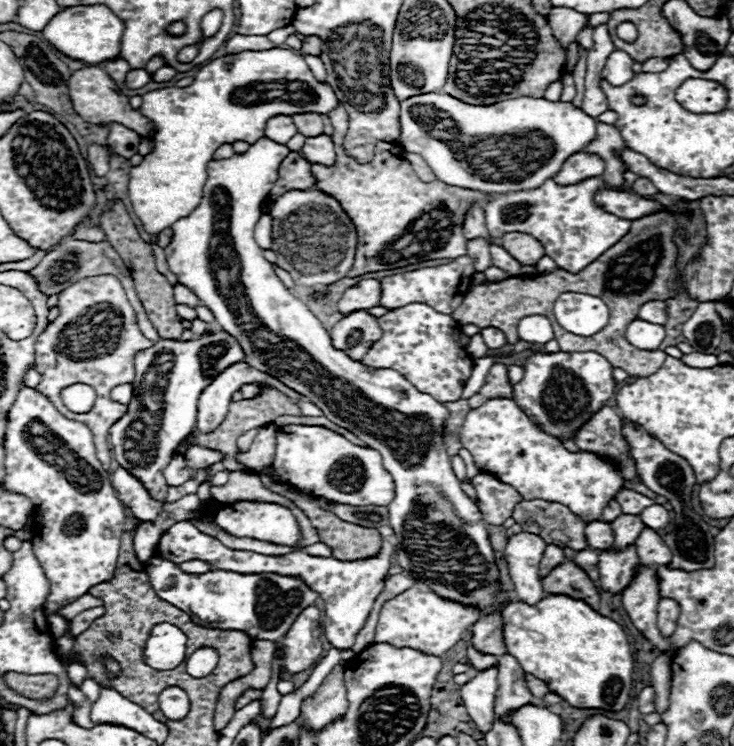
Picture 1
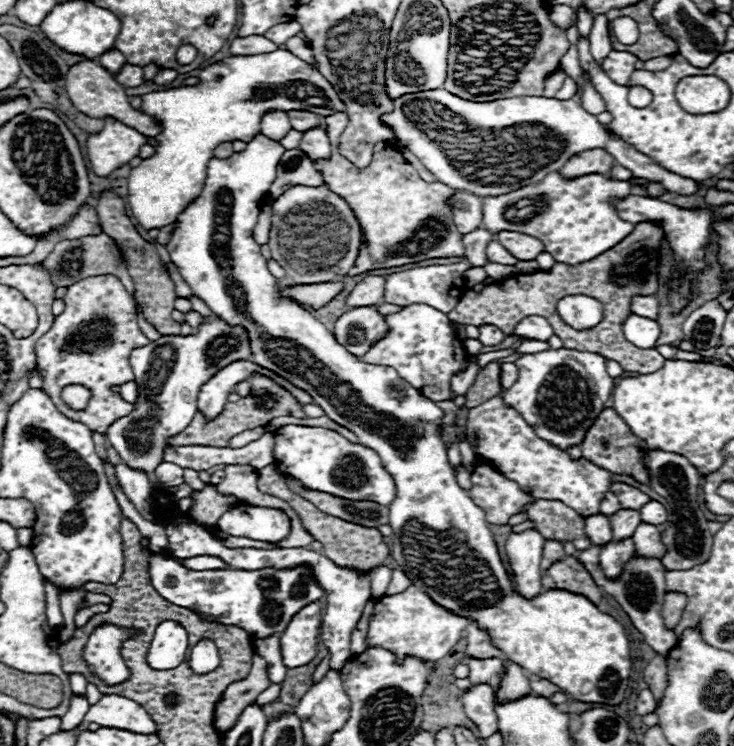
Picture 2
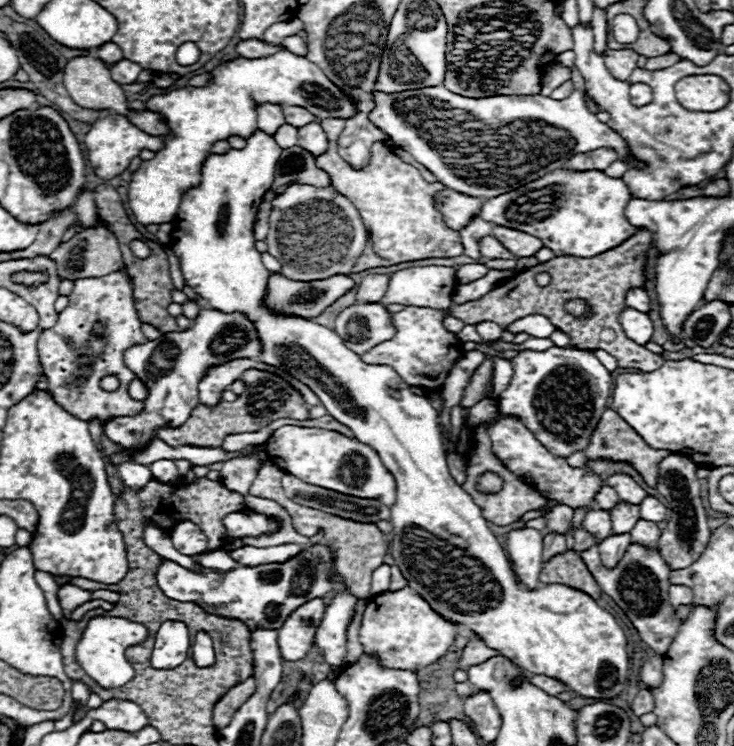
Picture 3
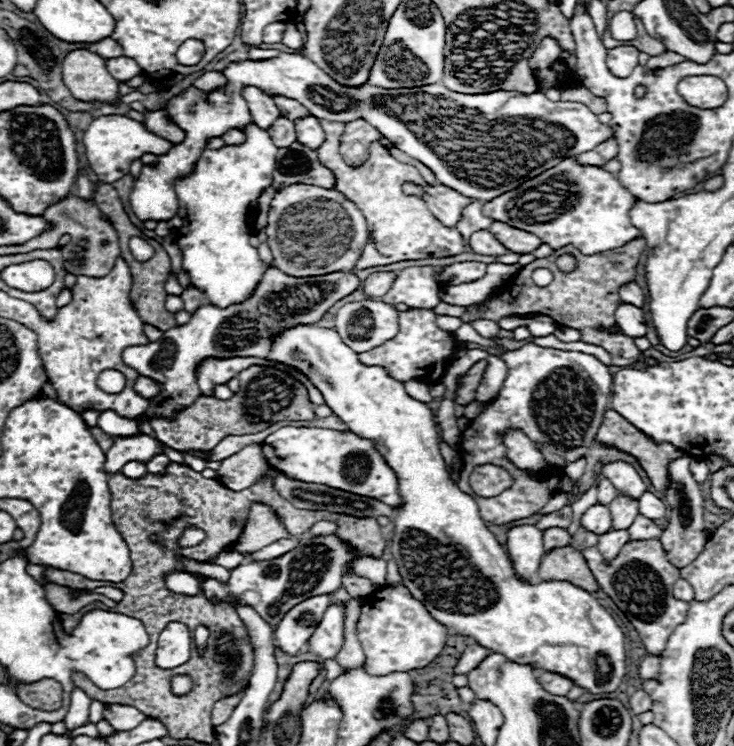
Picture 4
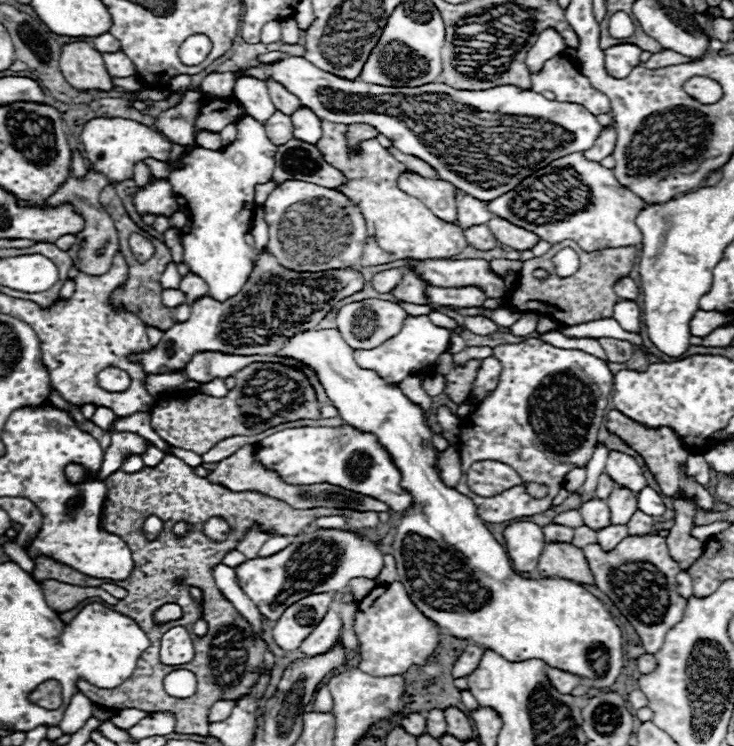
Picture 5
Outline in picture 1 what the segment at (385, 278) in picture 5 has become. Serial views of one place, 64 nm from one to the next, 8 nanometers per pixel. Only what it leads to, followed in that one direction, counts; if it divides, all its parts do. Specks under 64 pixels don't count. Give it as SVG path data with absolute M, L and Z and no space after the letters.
M362 280L360 284L348 288L340 302L338 302L338 312L342 316L358 312L358 310L370 310L380 304L380 280Z

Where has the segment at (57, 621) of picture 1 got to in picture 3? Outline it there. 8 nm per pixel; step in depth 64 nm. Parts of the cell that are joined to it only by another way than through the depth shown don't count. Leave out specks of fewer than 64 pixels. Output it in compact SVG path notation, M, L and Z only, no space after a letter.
M36 570L35 572L36 582L44 591L44 595L47 601L47 607L54 620L59 621L63 617L62 608L60 607L58 600L58 591L60 586L56 583L53 576L46 572Z

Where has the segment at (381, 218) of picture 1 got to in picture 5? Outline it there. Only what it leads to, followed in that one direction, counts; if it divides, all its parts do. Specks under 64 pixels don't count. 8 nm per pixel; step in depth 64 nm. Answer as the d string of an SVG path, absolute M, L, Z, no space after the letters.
M322 120L322 138L318 142L320 154L326 158L330 166L338 166L338 170L346 176L346 182L338 186L342 194L346 194L354 204L358 204L360 212L366 218L368 230L374 234L378 248L384 254L376 254L372 262L364 262L366 266L388 264L394 260L426 260L426 258L450 258L460 254L468 242L462 230L456 224L446 224L436 218L418 198L404 194L398 188L398 176L404 172L412 172L408 166L390 156L390 152L380 146L374 138L364 142L362 156L348 158L346 152L346 128L342 124L334 124Z

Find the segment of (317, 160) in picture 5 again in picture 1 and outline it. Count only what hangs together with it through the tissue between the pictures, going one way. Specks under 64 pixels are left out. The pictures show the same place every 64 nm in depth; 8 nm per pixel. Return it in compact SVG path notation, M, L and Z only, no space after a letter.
M292 152L282 160L282 166L278 170L278 182L270 190L270 198L274 200L290 190L308 190L314 188L314 184L316 180L312 178L310 162L298 152Z

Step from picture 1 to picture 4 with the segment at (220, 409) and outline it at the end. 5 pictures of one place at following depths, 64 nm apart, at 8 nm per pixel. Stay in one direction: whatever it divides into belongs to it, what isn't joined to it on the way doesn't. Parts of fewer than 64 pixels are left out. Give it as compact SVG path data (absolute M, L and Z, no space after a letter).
M226 358L226 360L206 360L198 368L198 386L202 396L214 396L214 386L226 384L236 378L238 372L250 368L252 364L260 366L260 358Z

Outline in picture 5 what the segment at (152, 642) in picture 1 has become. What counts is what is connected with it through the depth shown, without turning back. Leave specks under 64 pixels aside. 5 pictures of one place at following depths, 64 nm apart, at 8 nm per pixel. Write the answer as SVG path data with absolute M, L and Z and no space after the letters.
M184 626L170 628L160 638L160 662L166 666L186 664L194 658L194 646L188 630Z

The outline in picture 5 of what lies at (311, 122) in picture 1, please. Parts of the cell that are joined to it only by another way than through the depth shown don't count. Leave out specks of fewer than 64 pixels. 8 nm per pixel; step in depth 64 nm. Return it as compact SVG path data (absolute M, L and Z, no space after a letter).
M268 82L268 90L270 90L270 98L272 98L274 106L276 106L280 112L288 114L288 116L292 116L292 114L302 106L302 104L298 102L298 98L294 98L286 88L278 86L276 82Z

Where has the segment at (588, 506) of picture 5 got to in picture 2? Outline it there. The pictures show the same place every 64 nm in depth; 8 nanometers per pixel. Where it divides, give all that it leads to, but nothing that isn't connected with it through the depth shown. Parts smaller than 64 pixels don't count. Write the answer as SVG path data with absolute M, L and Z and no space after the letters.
M596 514L584 520L586 522L586 534L594 546L604 546L612 540L612 528L610 520L604 514Z

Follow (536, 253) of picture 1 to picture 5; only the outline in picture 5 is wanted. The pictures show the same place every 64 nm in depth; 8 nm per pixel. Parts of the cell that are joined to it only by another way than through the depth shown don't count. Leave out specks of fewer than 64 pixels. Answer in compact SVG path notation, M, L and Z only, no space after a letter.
M494 216L490 222L488 222L488 228L490 232L498 238L500 244L512 248L512 250L530 250L538 244L538 236L534 232L528 232L528 230L522 230L498 216Z

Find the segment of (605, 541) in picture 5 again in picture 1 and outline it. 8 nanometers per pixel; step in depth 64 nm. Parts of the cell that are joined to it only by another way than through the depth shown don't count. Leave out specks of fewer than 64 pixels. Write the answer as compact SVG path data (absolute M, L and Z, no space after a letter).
M634 546L626 550L608 550L600 554L598 588L608 594L620 594L632 580L640 562Z

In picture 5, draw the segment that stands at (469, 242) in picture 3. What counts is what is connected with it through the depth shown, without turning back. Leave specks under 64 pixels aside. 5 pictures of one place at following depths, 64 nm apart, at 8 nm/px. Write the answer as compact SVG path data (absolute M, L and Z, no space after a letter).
M458 190L458 226L462 230L468 230L470 226L488 224L492 218L490 212L486 212L486 202L480 202L476 198L466 198L466 194L460 194Z

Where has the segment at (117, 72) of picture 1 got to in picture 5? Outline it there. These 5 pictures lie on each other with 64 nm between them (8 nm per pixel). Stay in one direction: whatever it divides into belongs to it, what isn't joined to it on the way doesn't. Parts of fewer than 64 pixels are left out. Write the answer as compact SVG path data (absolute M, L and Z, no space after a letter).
M102 34L102 36L94 38L94 40L92 40L92 46L94 46L100 54L104 54L104 52L118 52L118 50L120 50L120 44L118 44L118 40L116 40L112 34Z

